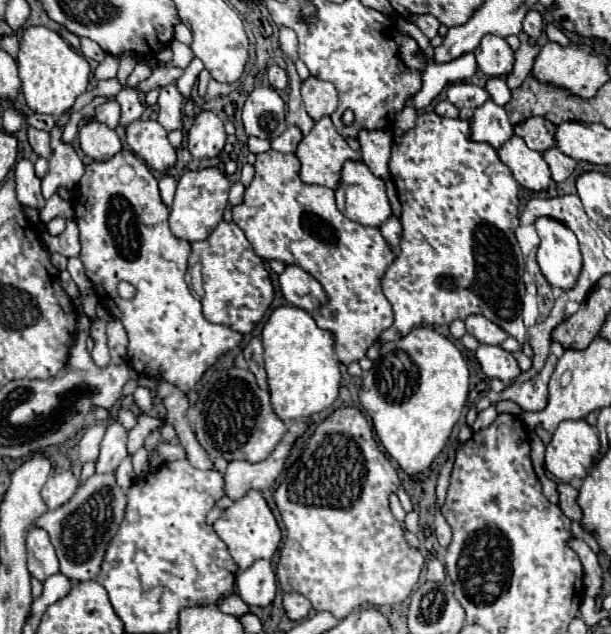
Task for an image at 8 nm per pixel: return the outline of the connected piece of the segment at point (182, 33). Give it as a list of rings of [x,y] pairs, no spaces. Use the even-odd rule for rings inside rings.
[[[176,23],[176,25],[174,25],[174,39],[190,45],[190,43],[192,43],[192,31],[190,31],[184,23]]]

